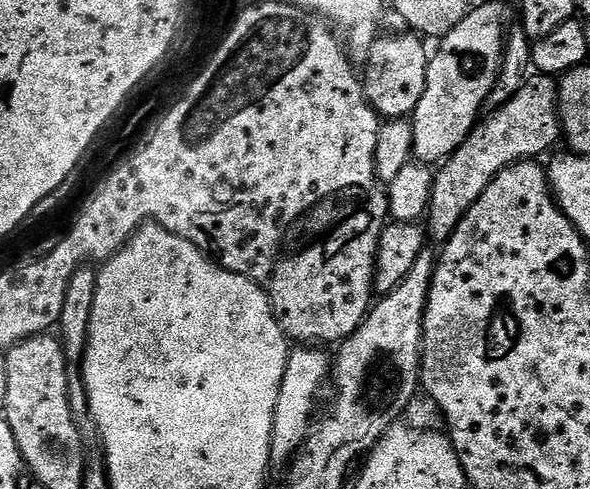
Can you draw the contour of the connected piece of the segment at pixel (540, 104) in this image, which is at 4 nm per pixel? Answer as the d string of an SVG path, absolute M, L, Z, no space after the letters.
M535 72L527 76L524 87L520 87L520 91L516 91L516 95L508 99L508 103L499 105L490 111L490 114L488 113L475 125L470 132L470 138L452 156L441 162L440 168L435 172L428 214L428 222L430 221L428 237L431 242L445 243L451 237L460 219L464 219L464 215L474 206L476 199L484 195L488 183L492 183L492 179L501 169L505 169L507 165L514 165L518 161L541 158L541 153L548 152L557 141L559 144L562 137L562 124L558 118L558 86L555 78L549 77L546 73Z

